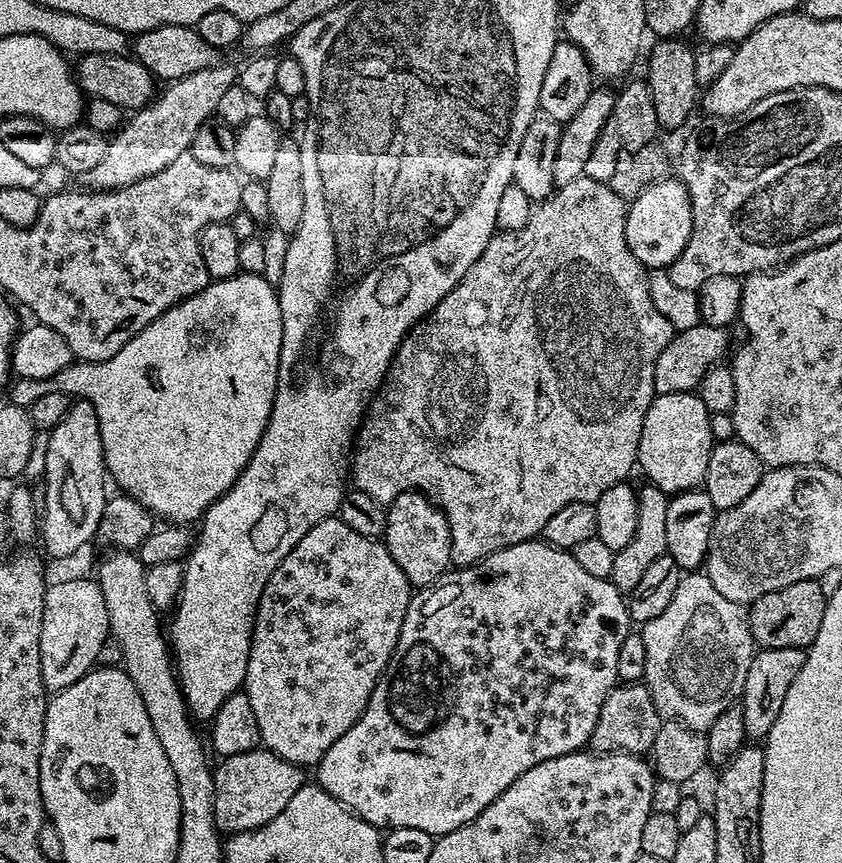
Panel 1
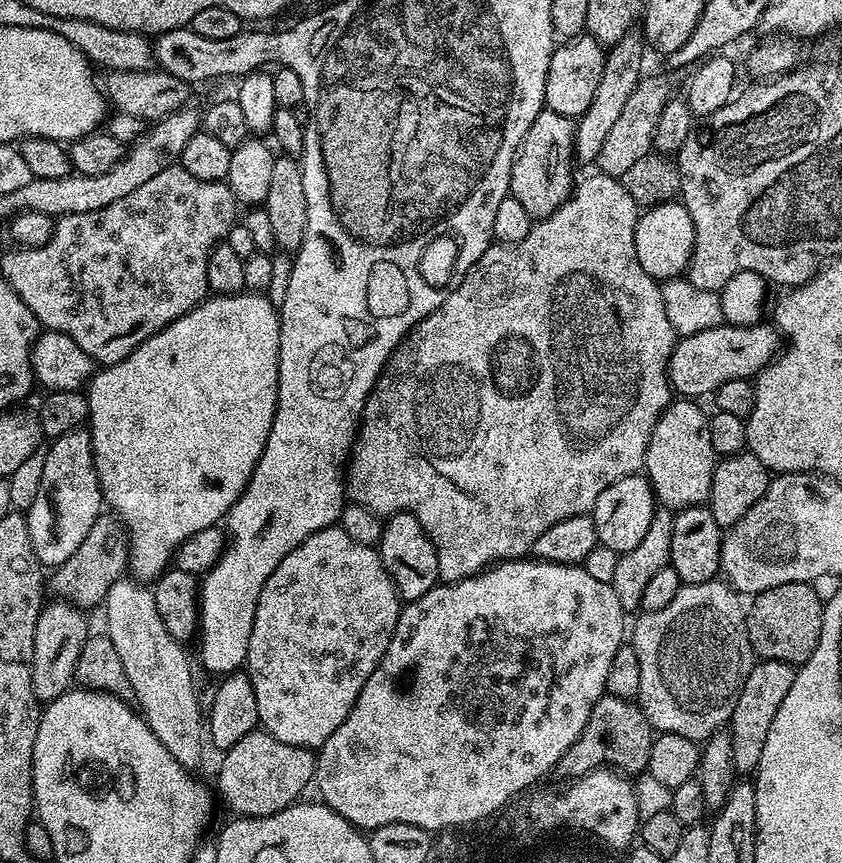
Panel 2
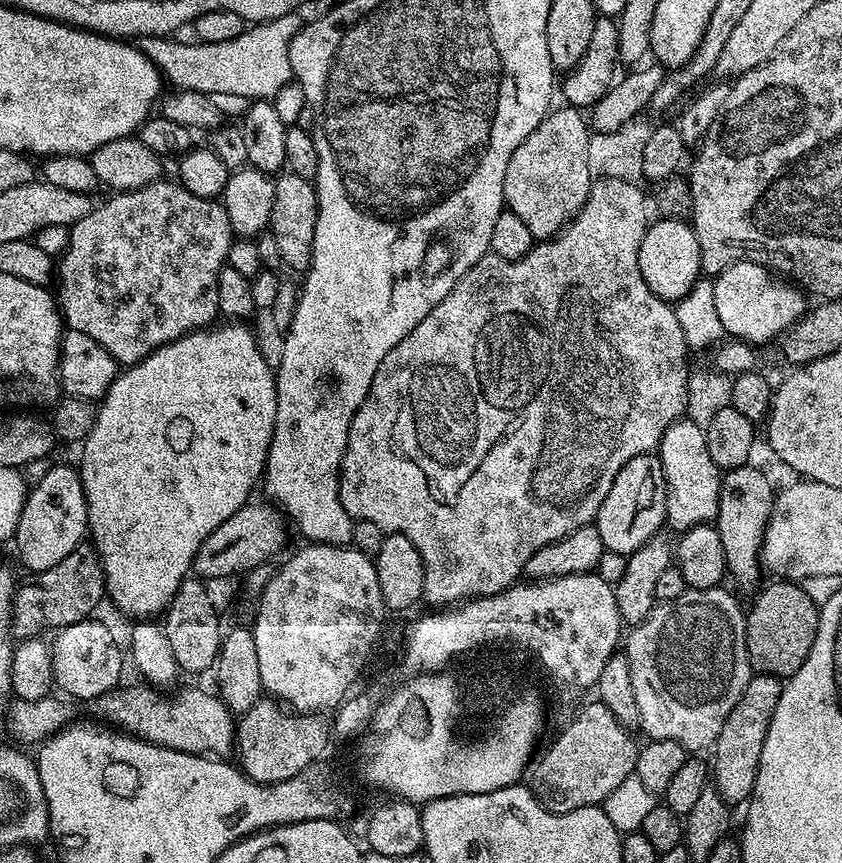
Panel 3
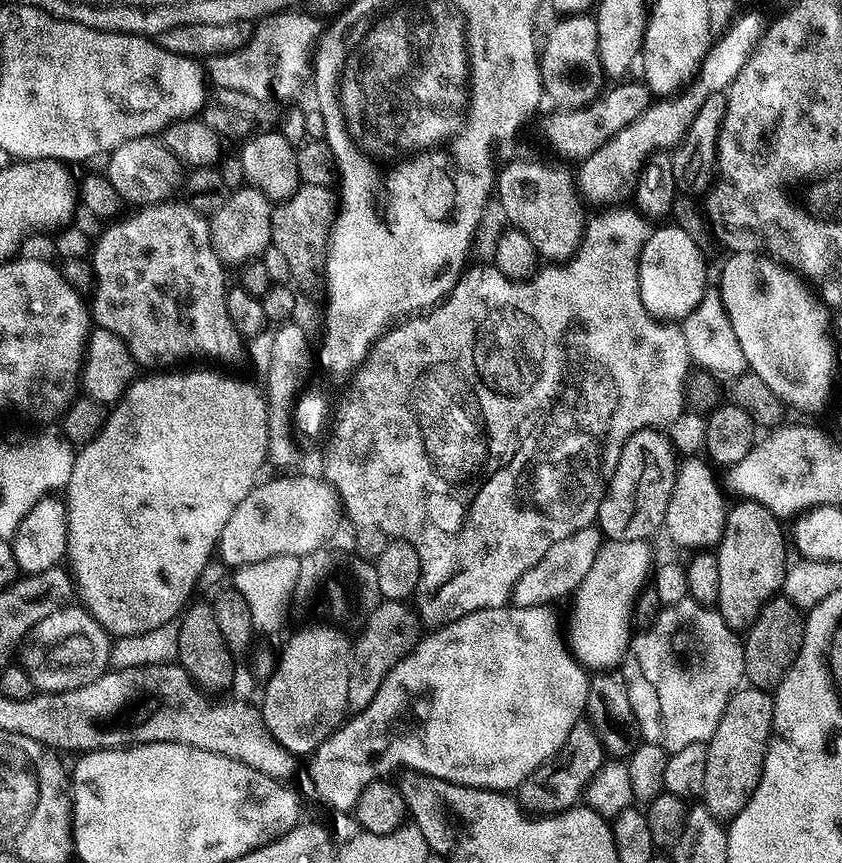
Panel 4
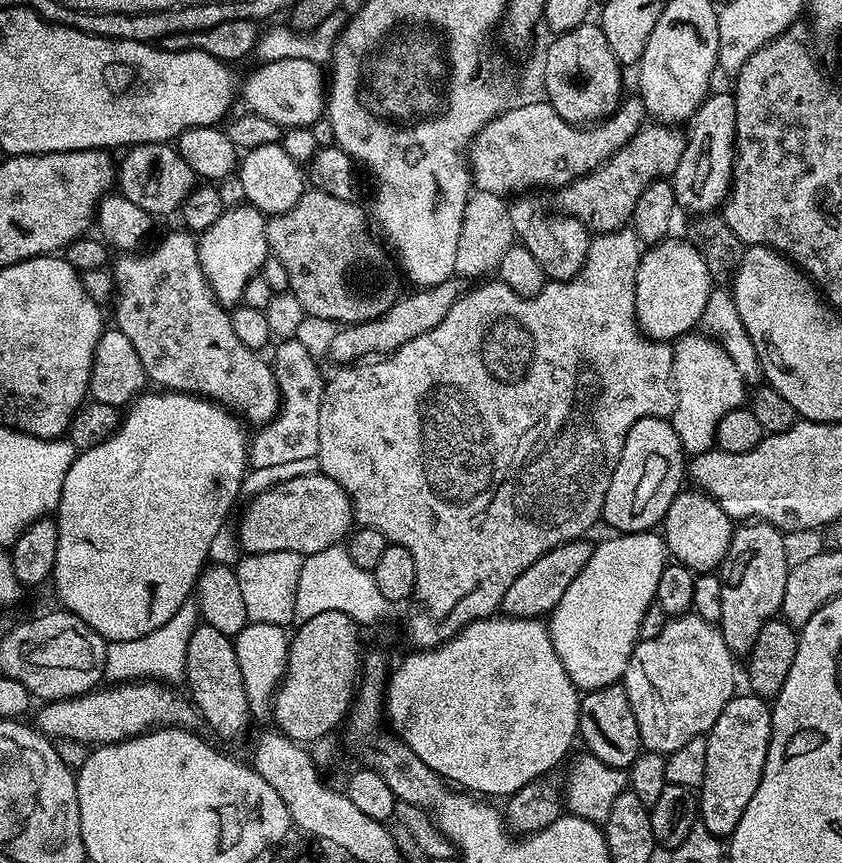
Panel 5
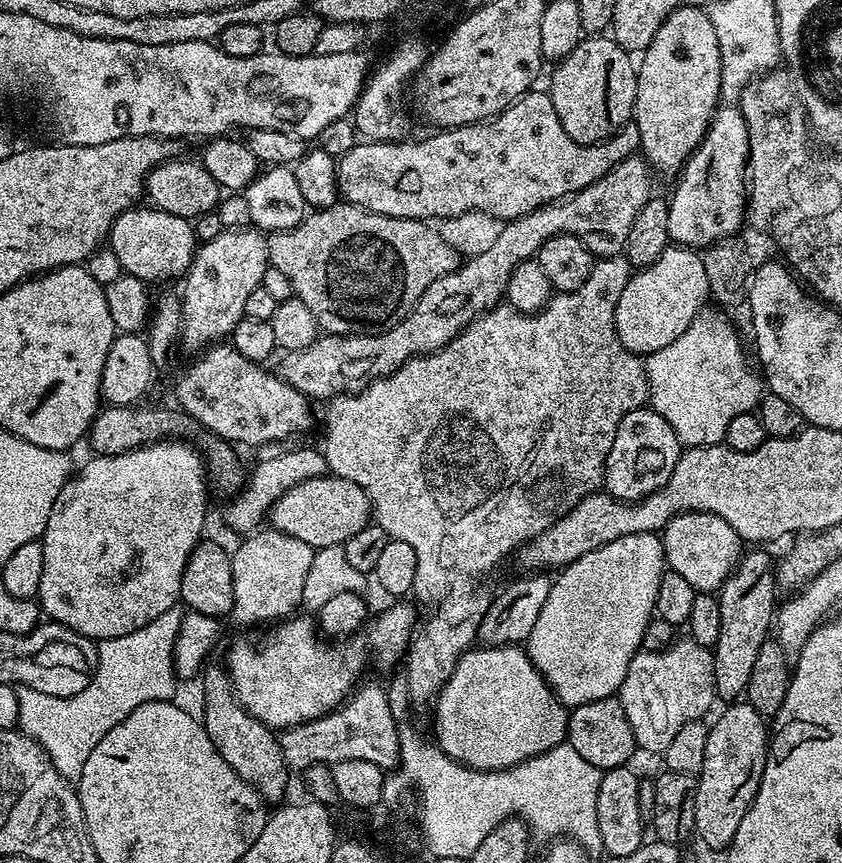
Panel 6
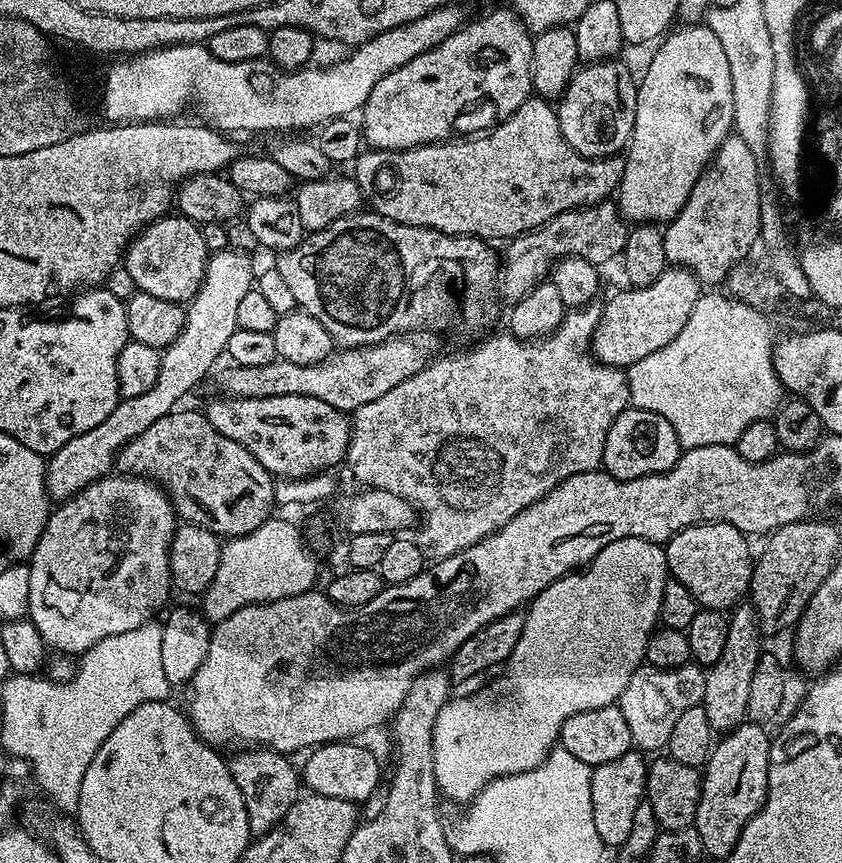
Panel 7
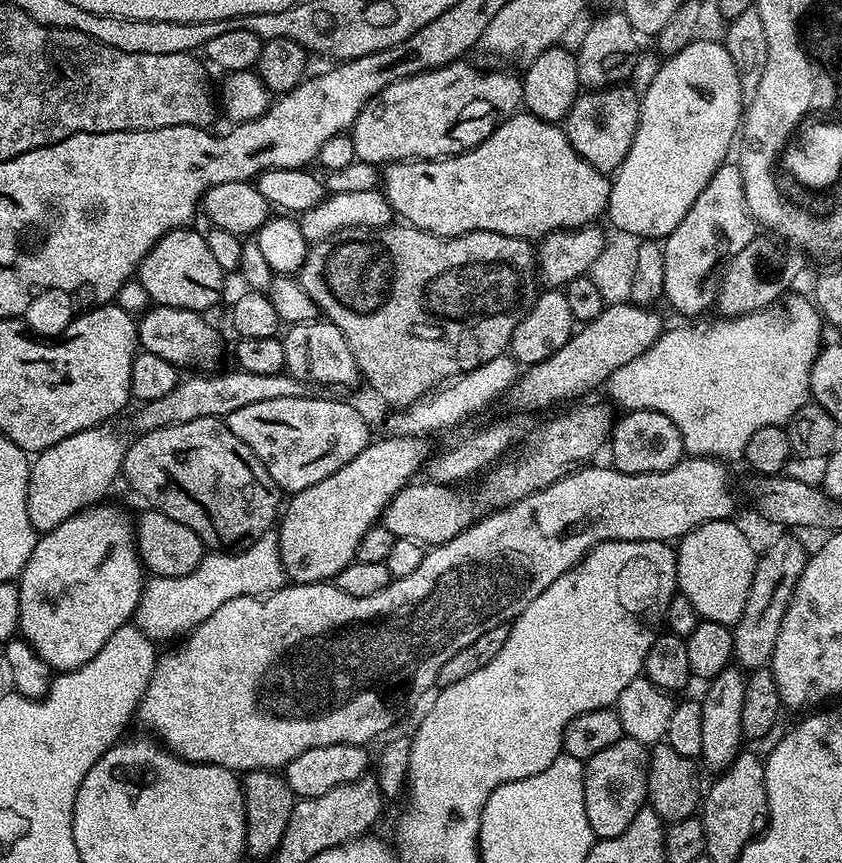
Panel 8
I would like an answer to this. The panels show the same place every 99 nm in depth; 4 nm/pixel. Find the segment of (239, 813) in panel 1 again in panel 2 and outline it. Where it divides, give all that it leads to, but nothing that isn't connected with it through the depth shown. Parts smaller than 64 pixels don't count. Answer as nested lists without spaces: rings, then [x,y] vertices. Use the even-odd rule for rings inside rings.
[[[257,730],[251,732],[250,734],[246,734],[246,738],[242,738],[242,742],[234,742],[234,746],[232,748],[227,749],[223,753],[224,761],[220,764],[220,773],[216,776],[216,788],[215,791],[218,793],[220,791],[220,796],[224,799],[224,804],[226,807],[232,811],[232,814],[235,814],[237,817],[241,816],[269,816],[270,814],[274,814],[275,812],[280,812],[284,808],[290,807],[292,804],[297,803],[301,799],[300,796],[304,792],[304,787],[311,785],[313,783],[315,774],[316,774],[316,758],[315,755],[309,749],[299,748],[298,746],[290,746],[286,742],[278,742],[278,738],[274,738],[269,732],[265,732],[263,730]]]

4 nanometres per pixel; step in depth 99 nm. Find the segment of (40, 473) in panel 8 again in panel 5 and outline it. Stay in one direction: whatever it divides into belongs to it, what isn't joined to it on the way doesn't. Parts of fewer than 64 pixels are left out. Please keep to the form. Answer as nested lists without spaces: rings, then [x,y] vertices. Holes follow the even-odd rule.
[[[250,203],[239,204],[237,208],[225,208],[222,218],[210,226],[210,230],[199,233],[196,249],[200,265],[214,290],[216,300],[225,306],[236,306],[244,299],[246,282],[263,269],[270,258],[264,213]]]

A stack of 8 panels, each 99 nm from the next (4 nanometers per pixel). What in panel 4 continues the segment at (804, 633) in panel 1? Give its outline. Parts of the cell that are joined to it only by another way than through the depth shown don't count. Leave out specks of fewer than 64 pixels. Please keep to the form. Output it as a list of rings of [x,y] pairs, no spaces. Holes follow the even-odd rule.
[[[783,594],[773,596],[761,606],[758,618],[748,627],[742,640],[744,680],[751,687],[775,690],[782,682],[782,678],[786,678],[790,666],[798,658],[800,647],[804,641],[805,619],[805,613],[800,607]]]

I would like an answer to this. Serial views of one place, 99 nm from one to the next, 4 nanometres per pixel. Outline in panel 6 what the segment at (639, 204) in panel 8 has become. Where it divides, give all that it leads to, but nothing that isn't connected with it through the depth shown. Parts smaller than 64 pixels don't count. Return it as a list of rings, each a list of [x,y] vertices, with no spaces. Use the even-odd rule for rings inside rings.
[[[703,7],[676,8],[668,15],[666,22],[658,26],[650,46],[638,60],[634,123],[638,126],[640,152],[644,159],[657,173],[679,173],[692,151],[704,140],[708,123],[720,103],[720,55],[714,26],[710,26],[710,18]]]

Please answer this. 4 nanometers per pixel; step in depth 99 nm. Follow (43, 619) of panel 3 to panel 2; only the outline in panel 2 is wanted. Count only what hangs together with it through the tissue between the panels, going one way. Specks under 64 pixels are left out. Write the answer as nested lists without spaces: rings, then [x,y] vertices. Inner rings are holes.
[[[101,514],[94,526],[90,526],[90,534],[86,534],[82,546],[78,546],[78,550],[74,550],[74,554],[70,554],[66,562],[55,565],[53,572],[56,573],[53,576],[51,573],[50,576],[50,592],[51,595],[52,592],[56,595],[53,597],[71,602],[81,610],[99,609],[110,586],[114,586],[114,582],[125,575],[127,568],[128,530],[119,516]]]

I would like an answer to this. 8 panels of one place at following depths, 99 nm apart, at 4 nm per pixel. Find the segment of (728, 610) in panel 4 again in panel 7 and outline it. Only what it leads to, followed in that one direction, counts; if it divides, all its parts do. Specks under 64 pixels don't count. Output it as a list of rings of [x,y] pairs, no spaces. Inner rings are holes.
[[[744,602],[731,609],[728,616],[728,633],[726,647],[716,664],[711,665],[706,672],[706,694],[704,709],[706,718],[710,718],[713,733],[732,732],[739,724],[748,720],[746,702],[750,698],[750,682],[754,678],[754,666],[758,666],[758,658],[762,651],[760,645],[762,629],[760,619],[756,617],[756,609],[751,603]]]

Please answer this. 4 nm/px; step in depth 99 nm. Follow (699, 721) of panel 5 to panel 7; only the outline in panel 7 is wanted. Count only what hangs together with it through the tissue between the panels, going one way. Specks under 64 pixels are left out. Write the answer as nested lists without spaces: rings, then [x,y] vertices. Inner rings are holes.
[[[695,662],[683,664],[674,670],[647,666],[636,668],[618,701],[622,715],[626,718],[626,726],[630,726],[633,745],[645,753],[652,752],[655,748],[663,749],[678,723],[678,717],[686,709],[703,704],[705,694],[706,672]]]

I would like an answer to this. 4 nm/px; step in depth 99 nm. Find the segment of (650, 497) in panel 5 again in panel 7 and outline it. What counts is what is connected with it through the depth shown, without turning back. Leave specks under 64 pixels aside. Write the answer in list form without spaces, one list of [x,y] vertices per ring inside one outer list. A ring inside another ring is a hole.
[[[629,406],[622,414],[618,414],[618,418],[614,418],[606,434],[602,468],[616,480],[653,476],[659,472],[669,472],[678,462],[681,451],[674,426],[670,426],[670,422],[662,418],[662,414]]]

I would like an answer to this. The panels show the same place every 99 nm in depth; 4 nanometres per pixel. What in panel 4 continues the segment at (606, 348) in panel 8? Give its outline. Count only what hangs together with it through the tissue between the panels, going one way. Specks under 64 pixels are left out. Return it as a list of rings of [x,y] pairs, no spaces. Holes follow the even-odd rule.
[[[675,226],[653,227],[649,231],[648,240],[642,246],[638,278],[642,306],[646,306],[650,315],[665,322],[680,322],[691,314],[698,302],[702,302],[709,284],[700,247],[690,234],[686,234],[686,230]]]

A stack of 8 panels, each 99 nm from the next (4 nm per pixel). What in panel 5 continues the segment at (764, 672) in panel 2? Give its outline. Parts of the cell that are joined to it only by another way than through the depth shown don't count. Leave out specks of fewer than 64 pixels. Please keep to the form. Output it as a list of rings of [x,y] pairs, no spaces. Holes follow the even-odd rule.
[[[737,694],[718,714],[718,722],[706,734],[706,774],[698,789],[698,820],[721,838],[731,837],[764,773],[772,737],[772,709],[765,697]]]

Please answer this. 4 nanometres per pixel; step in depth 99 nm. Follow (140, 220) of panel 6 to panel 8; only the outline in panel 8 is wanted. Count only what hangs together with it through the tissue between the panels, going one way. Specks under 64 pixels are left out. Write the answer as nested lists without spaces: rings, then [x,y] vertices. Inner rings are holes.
[[[185,226],[168,232],[140,263],[138,279],[153,305],[165,304],[171,308],[185,308],[204,314],[207,308],[219,302],[224,292],[226,274],[212,257],[210,246],[206,246],[204,232],[195,232],[194,229]]]

